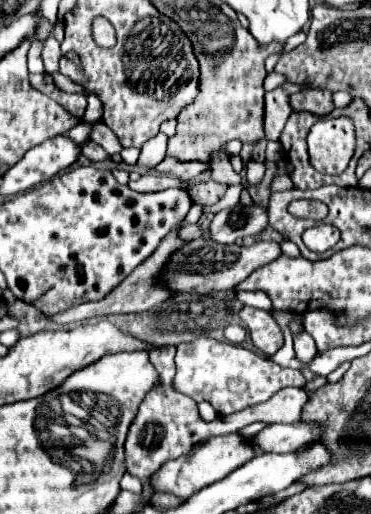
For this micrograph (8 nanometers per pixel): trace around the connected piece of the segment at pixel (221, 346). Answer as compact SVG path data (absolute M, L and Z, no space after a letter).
M199 338L195 342L183 342L177 346L177 374L173 388L195 402L209 402L217 414L229 416L241 412L249 406L269 400L279 388L285 386L305 386L305 376L301 370L281 368L263 356L231 342Z

